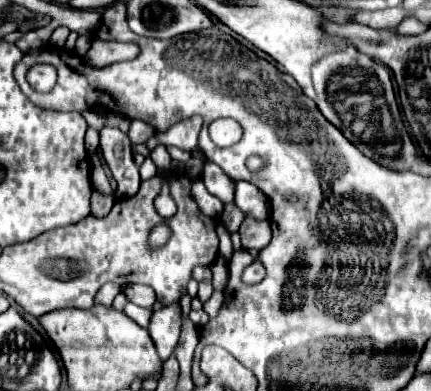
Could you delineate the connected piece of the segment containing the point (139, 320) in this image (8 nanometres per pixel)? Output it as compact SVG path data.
M126 302L124 312L126 312L126 316L130 316L130 318L132 318L138 326L142 326L142 328L146 328L146 324L148 324L148 320L150 320L150 316L152 316L148 310L144 310L144 308L140 308L140 306L132 304L132 302Z

